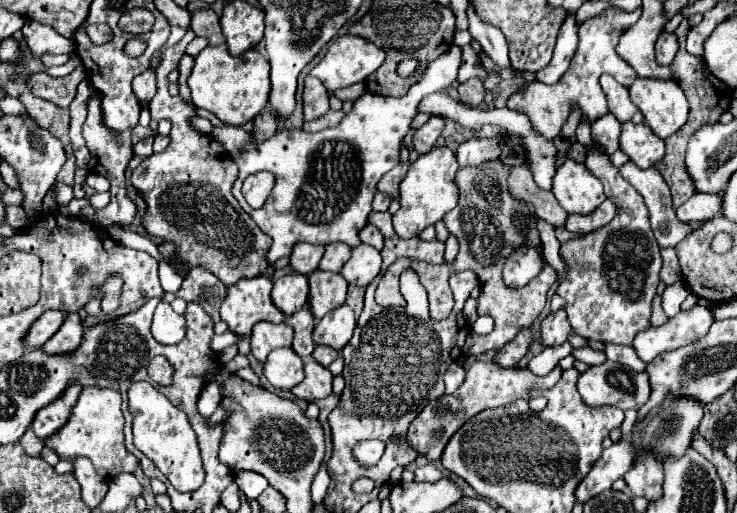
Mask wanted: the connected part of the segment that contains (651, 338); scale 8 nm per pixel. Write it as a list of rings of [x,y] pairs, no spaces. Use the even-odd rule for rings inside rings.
[[[694,306],[688,312],[678,312],[662,326],[652,326],[634,338],[634,350],[644,362],[652,362],[658,354],[694,344],[714,324],[714,312],[704,306]]]

